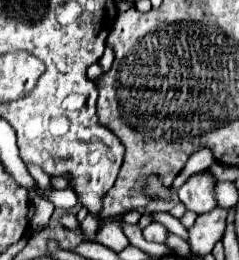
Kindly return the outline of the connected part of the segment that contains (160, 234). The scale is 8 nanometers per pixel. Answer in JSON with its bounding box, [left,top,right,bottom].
[143,222,169,242]

